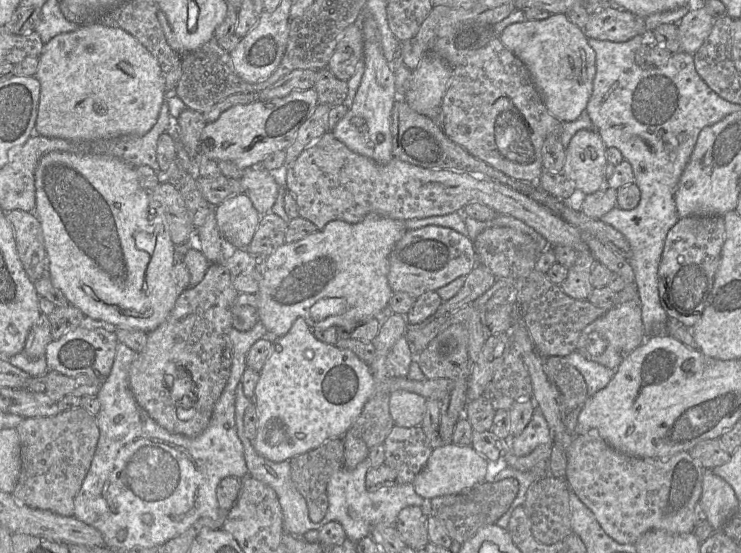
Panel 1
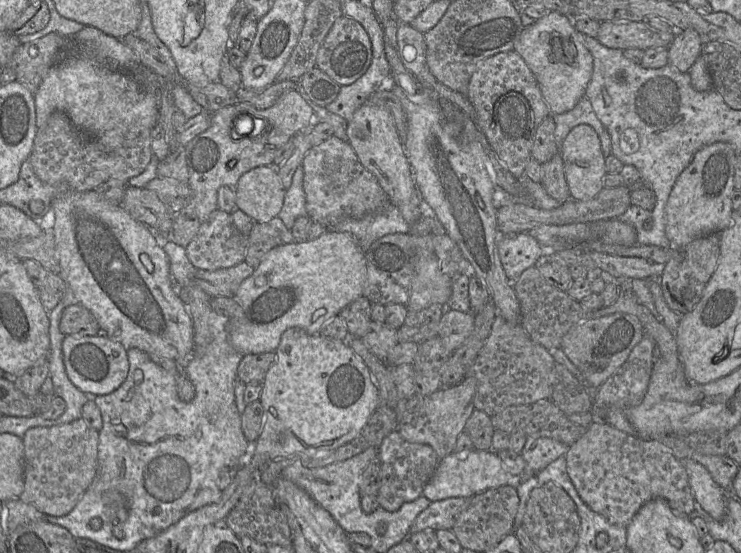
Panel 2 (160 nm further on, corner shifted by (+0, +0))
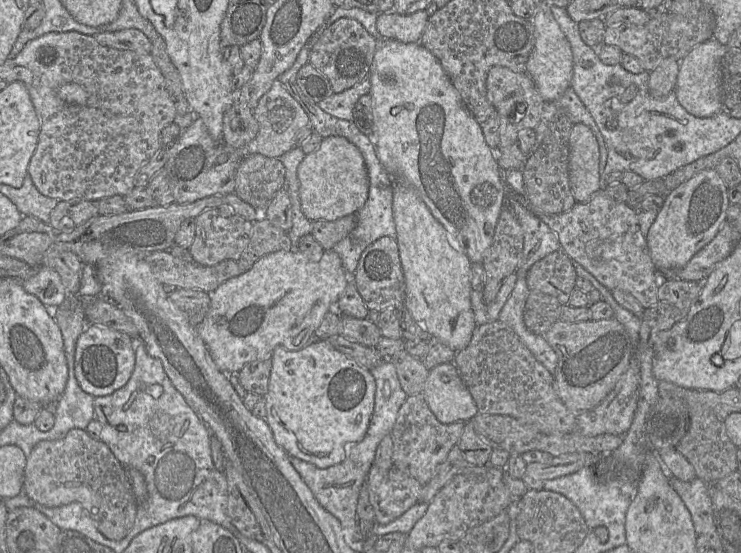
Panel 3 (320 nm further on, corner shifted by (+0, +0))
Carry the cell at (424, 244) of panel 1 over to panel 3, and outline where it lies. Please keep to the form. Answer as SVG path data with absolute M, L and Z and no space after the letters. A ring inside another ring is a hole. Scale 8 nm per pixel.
M389 236L381 237L362 252L354 273L354 282L369 310L401 310L405 306L405 279L396 239Z

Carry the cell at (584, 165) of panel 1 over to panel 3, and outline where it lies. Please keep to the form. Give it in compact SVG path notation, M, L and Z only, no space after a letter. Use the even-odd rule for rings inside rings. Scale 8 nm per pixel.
M583 123L574 124L569 137L569 179L576 202L588 201L604 187L599 162L599 145L594 133Z

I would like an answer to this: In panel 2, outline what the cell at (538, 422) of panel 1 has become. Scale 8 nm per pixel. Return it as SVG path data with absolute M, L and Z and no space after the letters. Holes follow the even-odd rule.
M532 434L527 437L525 446L521 452L521 456L525 460L525 468L524 471L519 475L518 477L514 478L519 478L520 482L524 482L534 476L536 476L540 471L544 470L549 464L551 464L553 461L558 459L561 456L565 456L565 454L568 452L571 446L568 446L560 441L557 441L555 439L549 438L549 437L540 437L539 435Z

